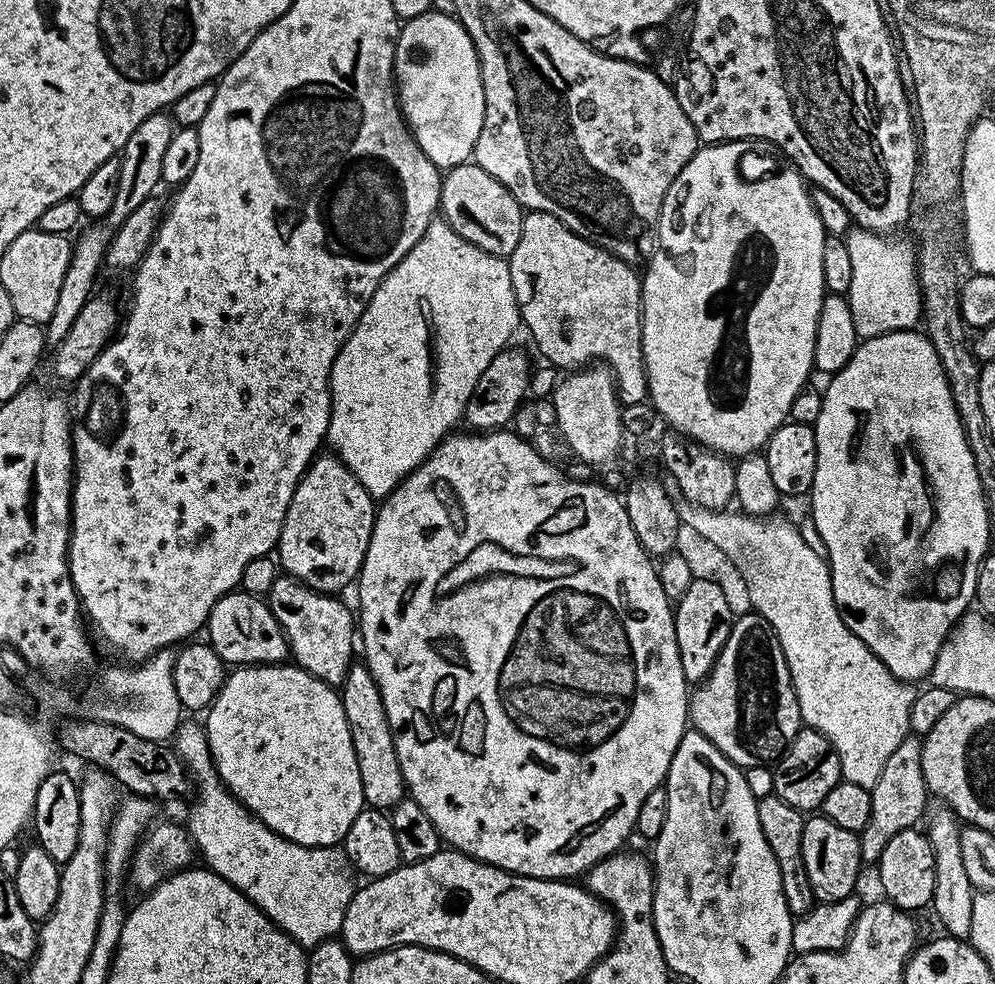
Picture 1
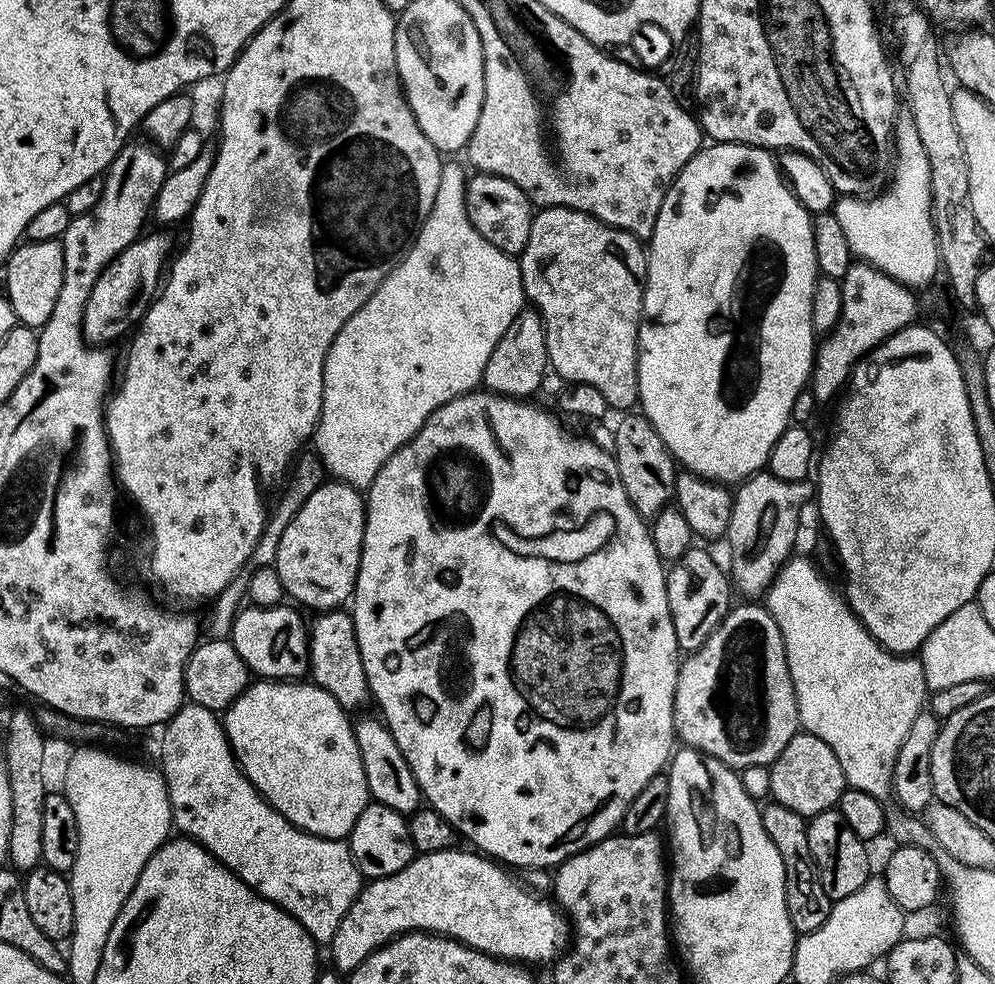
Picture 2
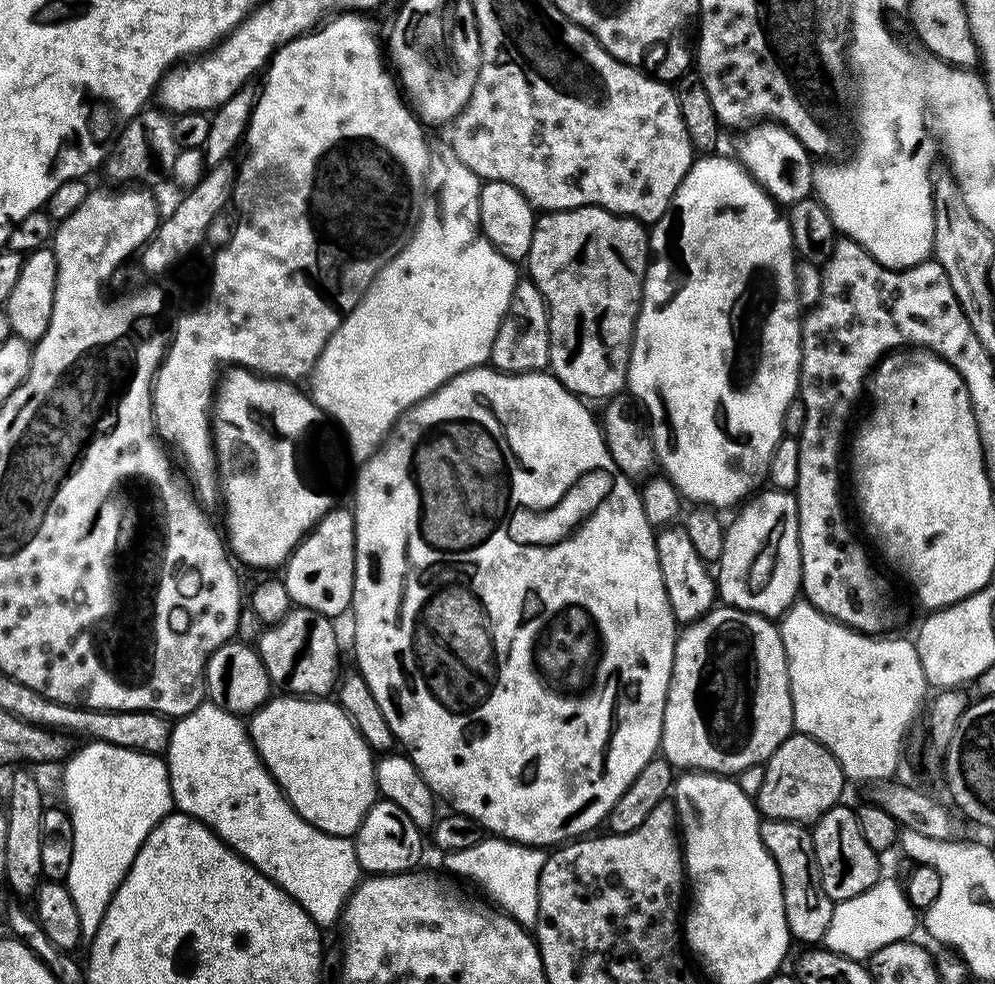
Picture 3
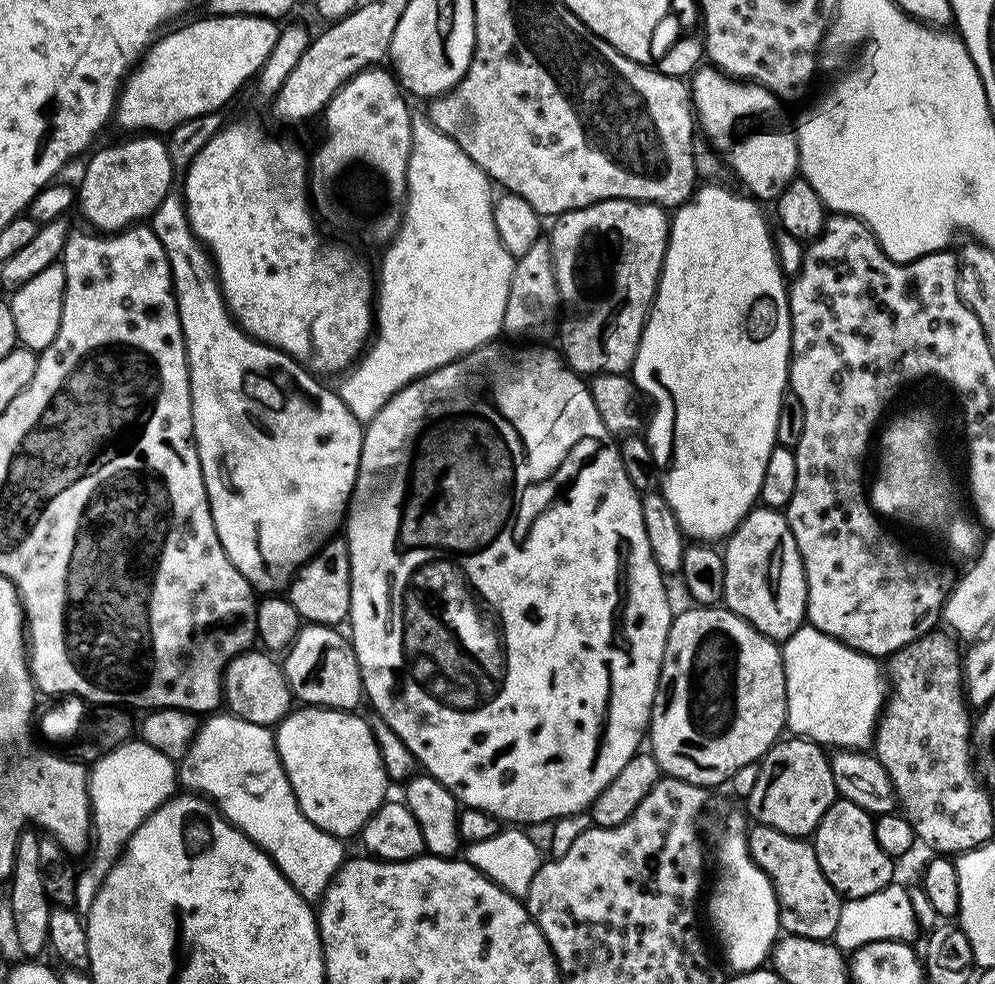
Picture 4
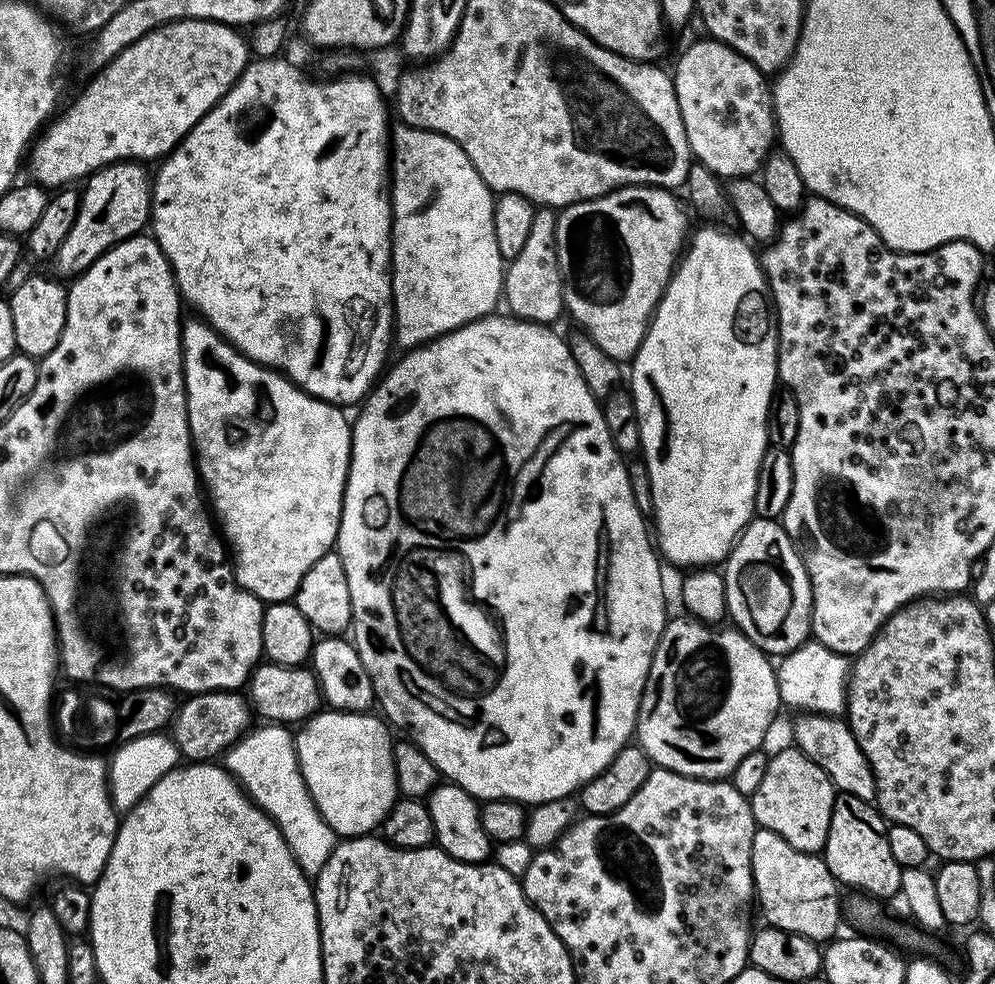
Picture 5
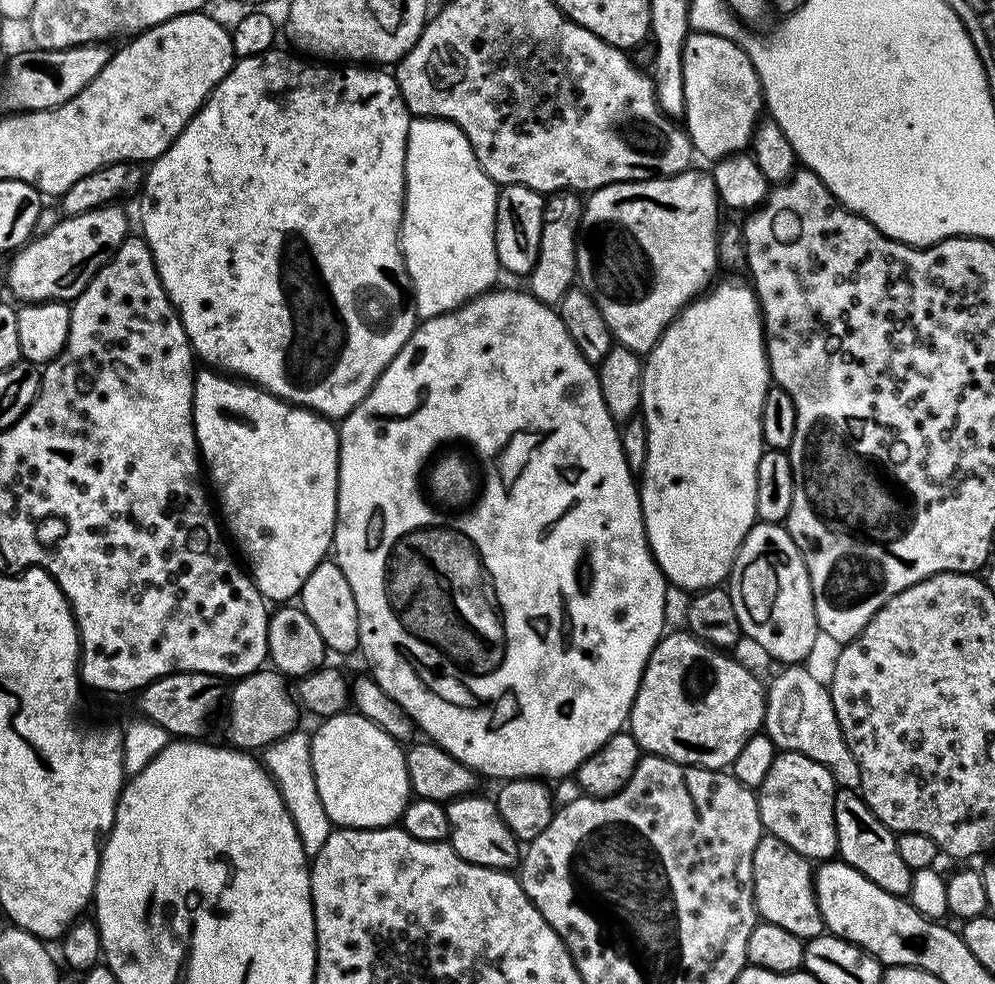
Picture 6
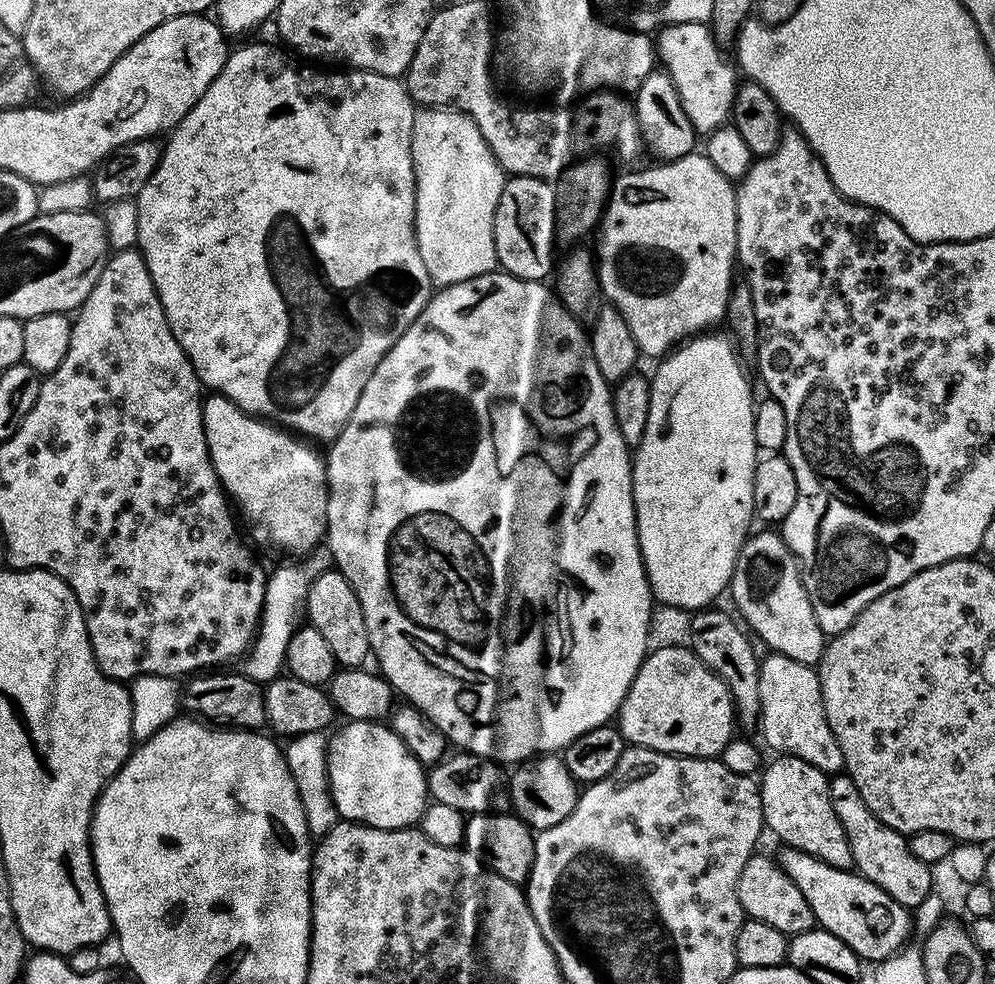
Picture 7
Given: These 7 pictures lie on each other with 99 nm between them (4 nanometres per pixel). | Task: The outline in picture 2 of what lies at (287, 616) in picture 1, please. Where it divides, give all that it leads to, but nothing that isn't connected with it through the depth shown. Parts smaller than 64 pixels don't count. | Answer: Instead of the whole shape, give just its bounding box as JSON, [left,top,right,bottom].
[310,610,370,710]

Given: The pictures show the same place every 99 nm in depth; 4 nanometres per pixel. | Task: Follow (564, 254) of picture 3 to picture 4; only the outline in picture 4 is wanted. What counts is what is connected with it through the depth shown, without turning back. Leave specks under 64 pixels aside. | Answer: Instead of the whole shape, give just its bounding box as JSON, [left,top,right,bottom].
[550,200,670,378]

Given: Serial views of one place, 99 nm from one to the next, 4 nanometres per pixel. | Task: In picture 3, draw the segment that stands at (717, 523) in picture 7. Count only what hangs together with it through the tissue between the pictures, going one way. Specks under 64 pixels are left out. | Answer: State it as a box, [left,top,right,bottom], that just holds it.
[626,155,802,510]

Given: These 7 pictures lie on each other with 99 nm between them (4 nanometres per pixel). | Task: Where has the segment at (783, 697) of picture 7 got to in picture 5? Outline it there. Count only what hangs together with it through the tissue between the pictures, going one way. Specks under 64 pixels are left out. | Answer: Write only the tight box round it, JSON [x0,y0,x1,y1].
[795,714,876,802]

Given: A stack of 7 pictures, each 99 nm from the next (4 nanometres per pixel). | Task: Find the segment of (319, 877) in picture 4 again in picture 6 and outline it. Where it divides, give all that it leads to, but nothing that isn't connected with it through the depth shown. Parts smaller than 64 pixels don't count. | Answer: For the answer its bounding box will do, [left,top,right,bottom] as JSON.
[262,730,334,857]

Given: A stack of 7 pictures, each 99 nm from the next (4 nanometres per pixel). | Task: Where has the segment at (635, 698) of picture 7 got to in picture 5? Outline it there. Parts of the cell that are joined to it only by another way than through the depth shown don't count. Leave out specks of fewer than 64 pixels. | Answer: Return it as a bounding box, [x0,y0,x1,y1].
[635,618,782,780]

